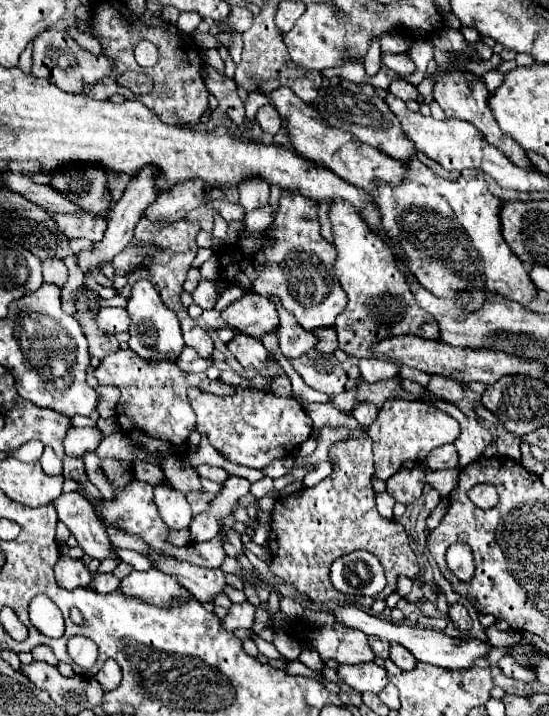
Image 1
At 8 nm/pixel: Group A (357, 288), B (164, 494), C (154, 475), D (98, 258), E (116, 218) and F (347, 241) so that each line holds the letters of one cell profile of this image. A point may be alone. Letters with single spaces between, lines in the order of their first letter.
A F
B
C
D E

